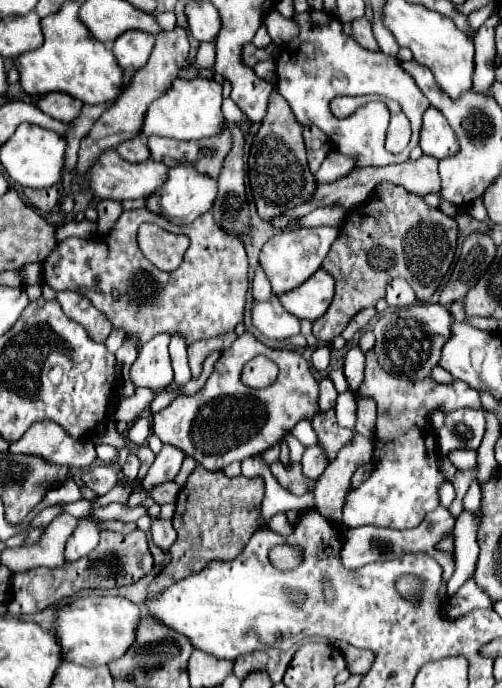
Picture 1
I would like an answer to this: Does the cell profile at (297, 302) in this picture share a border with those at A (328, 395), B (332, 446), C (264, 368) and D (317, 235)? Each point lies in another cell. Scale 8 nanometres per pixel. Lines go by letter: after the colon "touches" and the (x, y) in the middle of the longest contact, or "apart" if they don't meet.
A: apart
B: apart
C: apart
D: touches (301, 283)

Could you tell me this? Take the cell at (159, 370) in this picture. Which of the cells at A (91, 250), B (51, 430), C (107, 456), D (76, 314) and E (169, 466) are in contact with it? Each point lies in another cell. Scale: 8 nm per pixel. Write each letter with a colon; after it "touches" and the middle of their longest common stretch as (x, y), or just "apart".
A: touches (156, 334)
B: apart
C: apart
D: apart
E: apart

